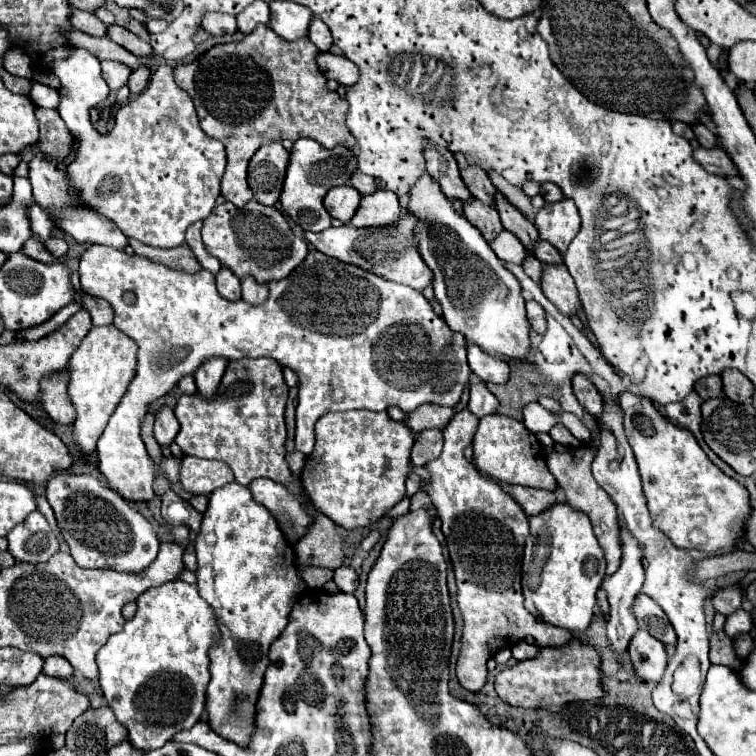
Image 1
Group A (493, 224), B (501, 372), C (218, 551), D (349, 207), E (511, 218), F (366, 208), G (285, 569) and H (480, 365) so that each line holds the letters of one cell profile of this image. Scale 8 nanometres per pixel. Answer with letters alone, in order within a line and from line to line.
A
B H
C G
D
E
F

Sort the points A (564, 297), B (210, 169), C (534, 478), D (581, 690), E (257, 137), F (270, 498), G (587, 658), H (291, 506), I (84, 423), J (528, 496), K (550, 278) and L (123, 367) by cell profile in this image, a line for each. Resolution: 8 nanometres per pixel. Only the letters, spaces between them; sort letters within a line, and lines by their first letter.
A K
B
C
D G
E
F H
I L
J

